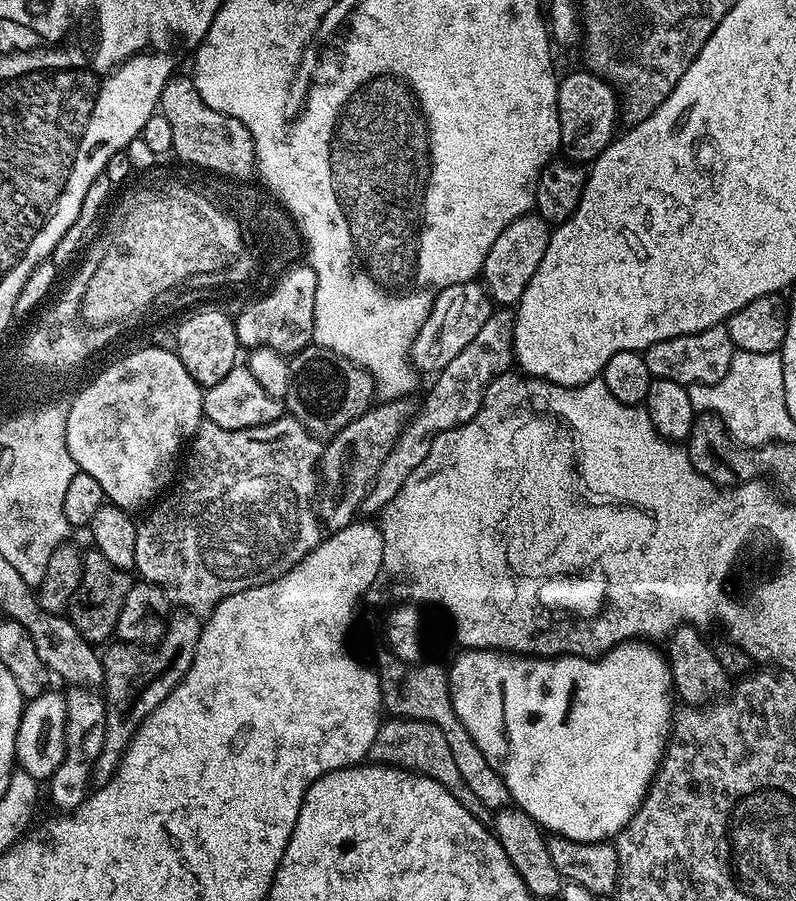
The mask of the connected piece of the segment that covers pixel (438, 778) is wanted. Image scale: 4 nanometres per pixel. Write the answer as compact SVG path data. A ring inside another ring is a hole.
M385 719L378 734L374 734L374 742L370 746L367 759L374 764L403 768L404 771L414 772L417 776L434 778L434 782L446 786L446 790L450 790L450 794L454 794L454 798L458 798L458 802L462 802L462 806L466 806L466 810L470 810L472 816L484 818L489 815L490 809L478 802L474 790L466 786L462 773L458 771L454 754L450 754L450 746L446 743L446 734L442 734L442 730L438 730L438 726L431 722Z

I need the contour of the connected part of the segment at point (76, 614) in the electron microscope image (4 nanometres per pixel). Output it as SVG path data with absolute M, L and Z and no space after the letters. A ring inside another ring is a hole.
M89 550L83 553L81 562L81 581L67 606L66 615L73 626L94 646L103 645L113 639L118 626L118 614L122 614L122 602L130 594L133 577L125 569L111 564L100 552Z

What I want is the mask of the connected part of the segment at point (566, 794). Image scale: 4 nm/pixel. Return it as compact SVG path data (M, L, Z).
M635 640L619 644L599 658L586 656L558 656L555 658L533 658L530 656L517 656L494 652L491 648L473 648L461 651L460 657L453 662L452 668L447 669L450 698L454 706L454 714L466 726L470 738L474 738L474 746L482 750L486 762L494 766L494 770L506 782L510 790L515 807L522 809L537 821L540 827L549 833L565 836L578 842L594 842L595 844L615 838L626 826L636 807L648 792L648 785L660 764L660 758L670 739L672 717L674 715L674 685L672 682L672 669L667 659L655 652L651 643Z

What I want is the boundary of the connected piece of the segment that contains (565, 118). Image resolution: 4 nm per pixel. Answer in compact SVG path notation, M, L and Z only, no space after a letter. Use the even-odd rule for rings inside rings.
M581 70L581 72L570 73L569 76L565 78L565 80L563 77L563 79L557 83L556 89L558 90L558 102L556 103L556 109L558 110L558 118L560 119L560 146L563 155L573 162L591 162L595 160L596 157L602 154L602 150L606 150L606 146L612 143L618 132L618 127L616 128L616 120L618 124L618 92L616 88L609 84L603 76L596 76L593 72Z

